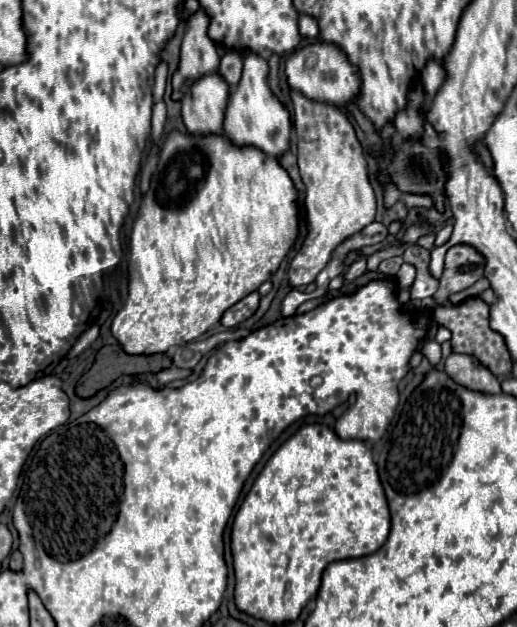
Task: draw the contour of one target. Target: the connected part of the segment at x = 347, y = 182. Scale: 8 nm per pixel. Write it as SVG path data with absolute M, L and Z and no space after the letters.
M290 91L290 99L298 135L298 167L306 185L304 211L308 233L288 267L288 279L292 287L306 287L330 263L338 245L374 221L376 197L368 181L364 151L348 117L336 107L306 99L298 91Z

